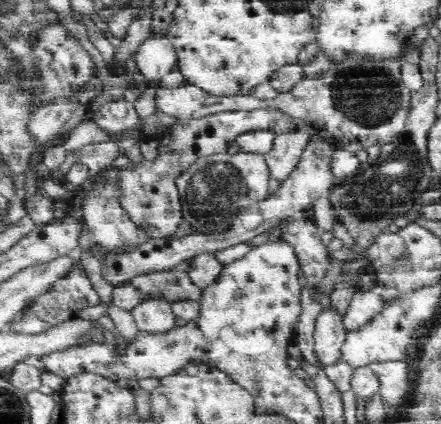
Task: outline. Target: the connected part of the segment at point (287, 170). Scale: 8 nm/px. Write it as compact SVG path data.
M293 130L276 135L273 148L264 156L270 170L270 178L280 182L289 178L298 167L303 151L310 143L310 136L309 130Z

